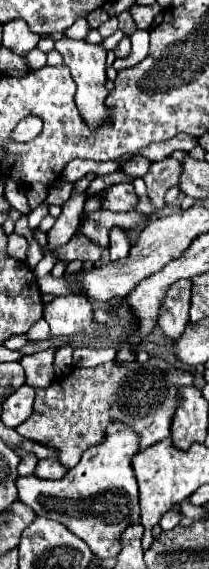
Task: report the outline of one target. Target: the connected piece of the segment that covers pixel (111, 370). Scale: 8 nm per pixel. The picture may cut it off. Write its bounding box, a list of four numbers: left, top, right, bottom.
[17,356,193,468]

